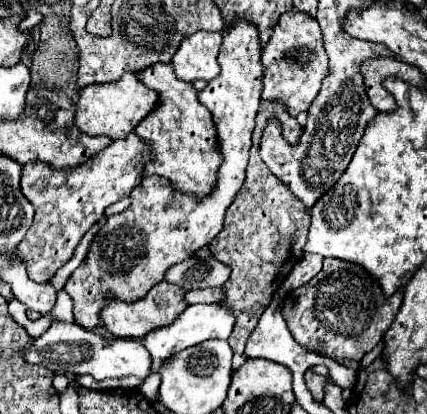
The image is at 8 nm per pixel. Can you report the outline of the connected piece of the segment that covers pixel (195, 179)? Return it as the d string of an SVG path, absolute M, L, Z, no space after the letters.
M155 64L137 74L137 78L159 92L159 106L135 128L135 134L149 146L151 160L143 166L143 176L163 176L175 190L205 198L215 188L217 170L221 166L221 152L217 150L217 130L213 116L197 98L191 82L183 82L173 74L171 64Z

